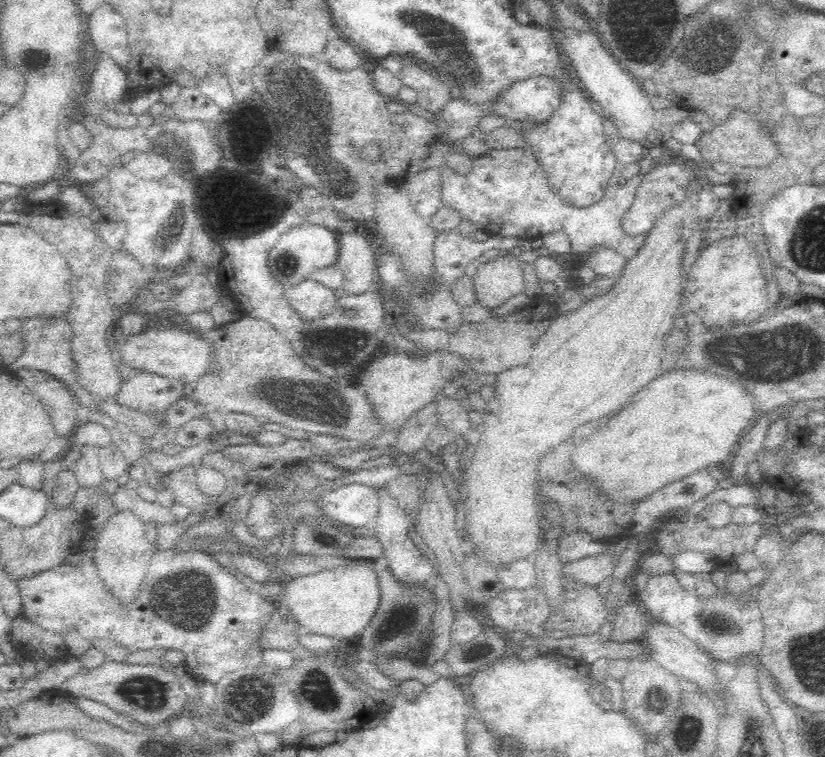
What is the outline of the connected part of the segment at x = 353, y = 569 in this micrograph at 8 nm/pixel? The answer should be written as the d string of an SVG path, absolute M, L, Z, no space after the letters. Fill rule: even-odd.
M342 564L296 578L286 586L286 596L288 604L296 608L294 612L298 622L312 634L328 638L354 638L364 632L380 606L380 582L370 564Z

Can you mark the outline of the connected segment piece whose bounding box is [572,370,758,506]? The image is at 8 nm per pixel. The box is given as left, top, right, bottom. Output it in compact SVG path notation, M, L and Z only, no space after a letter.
M672 372L664 374L658 380L644 386L626 408L622 408L612 420L606 422L592 438L578 442L572 446L572 462L586 478L586 486L598 494L598 498L612 504L643 503L646 496L659 491L662 487L677 483L683 478L704 468L708 462L722 464L725 458L733 454L738 440L747 429L748 418L754 420L758 410L752 410L750 396L744 394L742 388L730 384L728 380L720 380L718 376L708 376L702 372Z

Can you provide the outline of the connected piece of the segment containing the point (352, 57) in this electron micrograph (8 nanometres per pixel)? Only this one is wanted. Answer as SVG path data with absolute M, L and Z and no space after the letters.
M335 30L329 32L322 56L326 56L326 62L339 71L349 71L368 62L363 53Z

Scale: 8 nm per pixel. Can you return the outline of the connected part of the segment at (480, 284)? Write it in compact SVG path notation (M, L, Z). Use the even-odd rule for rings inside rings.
M508 254L506 256L488 255L477 262L475 275L470 278L470 283L472 283L474 297L477 300L476 306L488 310L500 307L511 298L525 292L523 267L517 257Z

